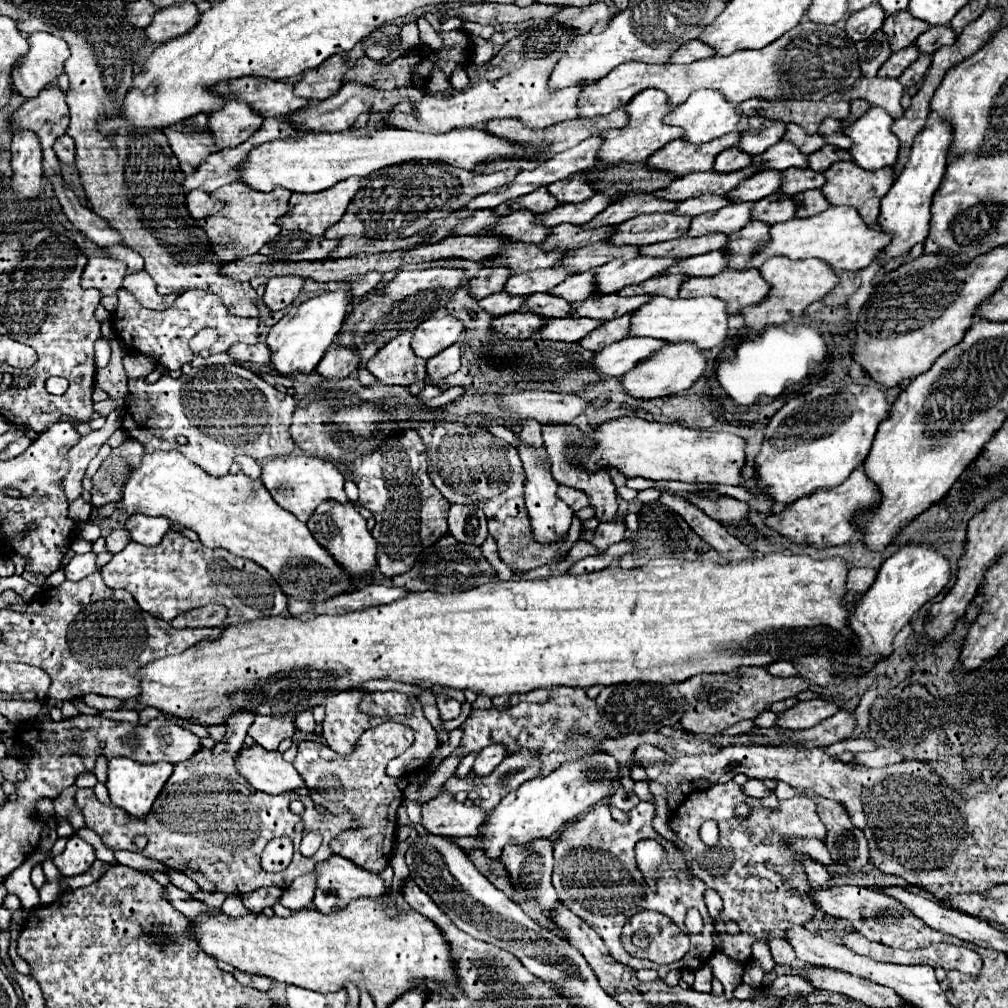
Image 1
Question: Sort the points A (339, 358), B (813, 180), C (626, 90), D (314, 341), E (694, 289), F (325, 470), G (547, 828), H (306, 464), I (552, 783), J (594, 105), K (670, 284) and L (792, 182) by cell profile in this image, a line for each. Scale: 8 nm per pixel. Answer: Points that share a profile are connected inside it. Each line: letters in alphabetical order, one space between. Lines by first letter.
A
B L
C J
D
E
F H
G I
K

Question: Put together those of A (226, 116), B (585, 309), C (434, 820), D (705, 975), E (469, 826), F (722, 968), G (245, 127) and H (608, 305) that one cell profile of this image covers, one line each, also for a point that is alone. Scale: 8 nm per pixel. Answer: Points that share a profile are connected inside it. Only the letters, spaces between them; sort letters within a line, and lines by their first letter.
A G
B H
C E
D
F

